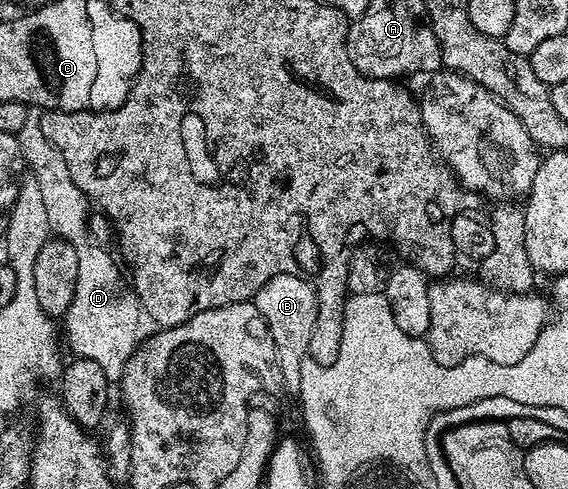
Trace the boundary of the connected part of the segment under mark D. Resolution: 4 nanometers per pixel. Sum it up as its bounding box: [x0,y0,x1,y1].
[17,113,140,381]

